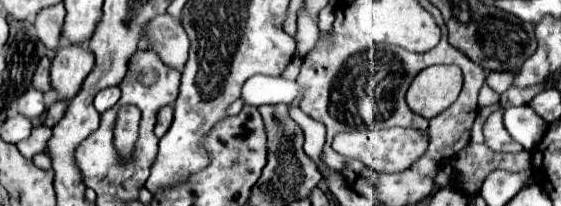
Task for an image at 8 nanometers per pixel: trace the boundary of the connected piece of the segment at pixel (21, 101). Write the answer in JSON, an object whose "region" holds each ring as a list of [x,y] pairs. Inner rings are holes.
{"region":[[[30,88],[30,90],[26,90],[26,92],[18,98],[16,106],[18,106],[18,112],[24,114],[26,118],[40,118],[40,116],[44,114],[44,110],[46,110],[44,94],[38,92],[36,88]]]}

